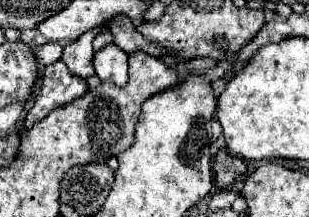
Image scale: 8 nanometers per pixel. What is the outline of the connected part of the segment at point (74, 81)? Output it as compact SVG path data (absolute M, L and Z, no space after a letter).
M62 60L46 66L40 90L34 98L34 106L30 106L26 114L24 130L30 128L34 122L40 122L42 118L46 118L54 108L84 96L86 90L88 90L86 80L72 74Z

